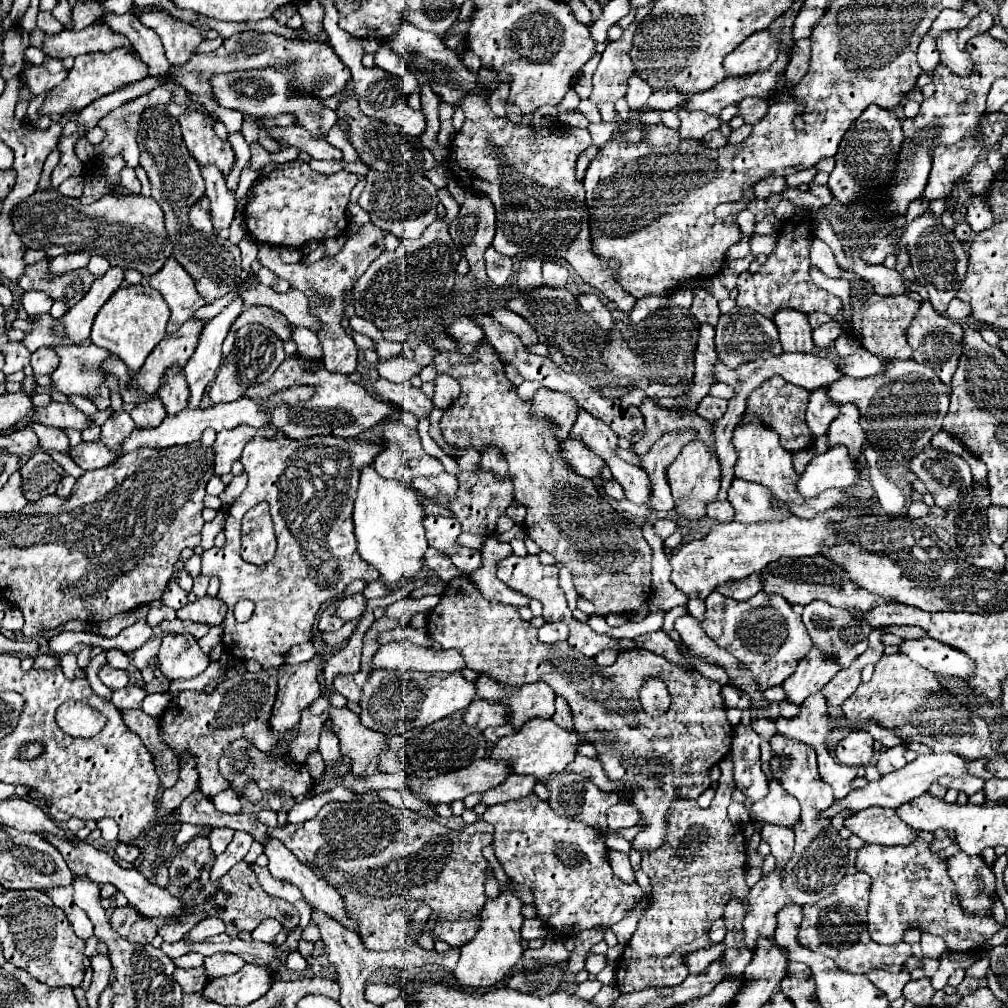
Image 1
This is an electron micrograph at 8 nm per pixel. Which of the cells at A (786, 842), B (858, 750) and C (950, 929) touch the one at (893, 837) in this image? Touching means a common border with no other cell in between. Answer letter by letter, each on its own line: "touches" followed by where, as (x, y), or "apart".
A: apart
B: apart
C: touches (895, 844)

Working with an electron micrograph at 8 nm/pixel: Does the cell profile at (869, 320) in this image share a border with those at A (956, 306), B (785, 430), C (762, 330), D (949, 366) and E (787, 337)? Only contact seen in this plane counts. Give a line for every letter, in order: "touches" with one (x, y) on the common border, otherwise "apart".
A: apart
B: apart
C: apart
D: touches (908, 329)
E: apart

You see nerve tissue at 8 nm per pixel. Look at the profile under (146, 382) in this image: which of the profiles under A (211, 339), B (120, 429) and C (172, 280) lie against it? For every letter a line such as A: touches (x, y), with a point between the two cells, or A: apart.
A: touches (196, 345)
B: apart
C: touches (180, 326)

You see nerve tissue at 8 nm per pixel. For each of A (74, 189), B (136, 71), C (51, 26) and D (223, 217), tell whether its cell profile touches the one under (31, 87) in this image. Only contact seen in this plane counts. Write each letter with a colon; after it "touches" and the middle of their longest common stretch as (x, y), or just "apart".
A: apart
B: touches (61, 82)
C: apart
D: apart

